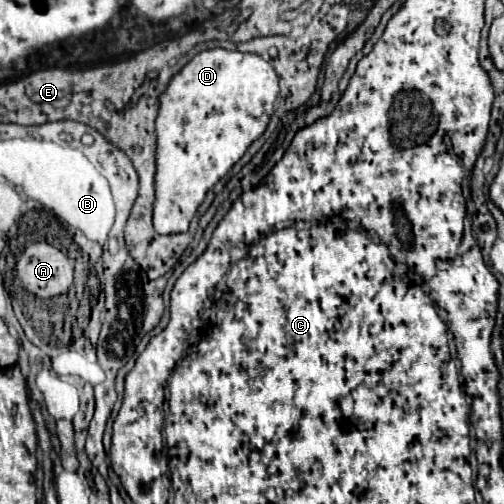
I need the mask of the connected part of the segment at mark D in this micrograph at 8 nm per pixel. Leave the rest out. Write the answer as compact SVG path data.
M205 50L173 76L167 90L161 94L155 130L157 200L152 222L159 234L187 232L205 194L265 132L277 96L279 84L273 66L257 54L237 50Z

